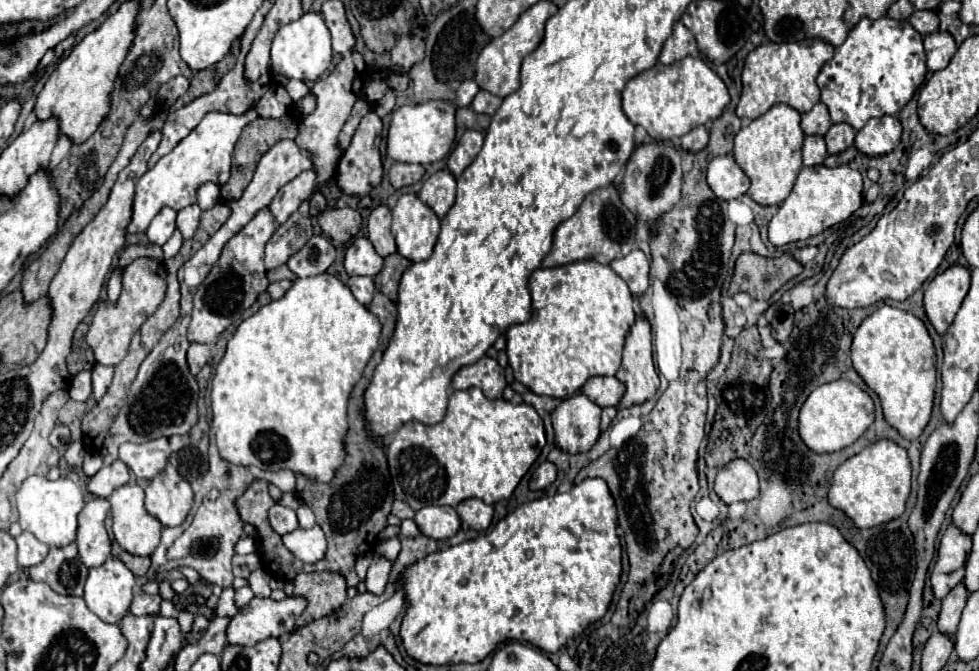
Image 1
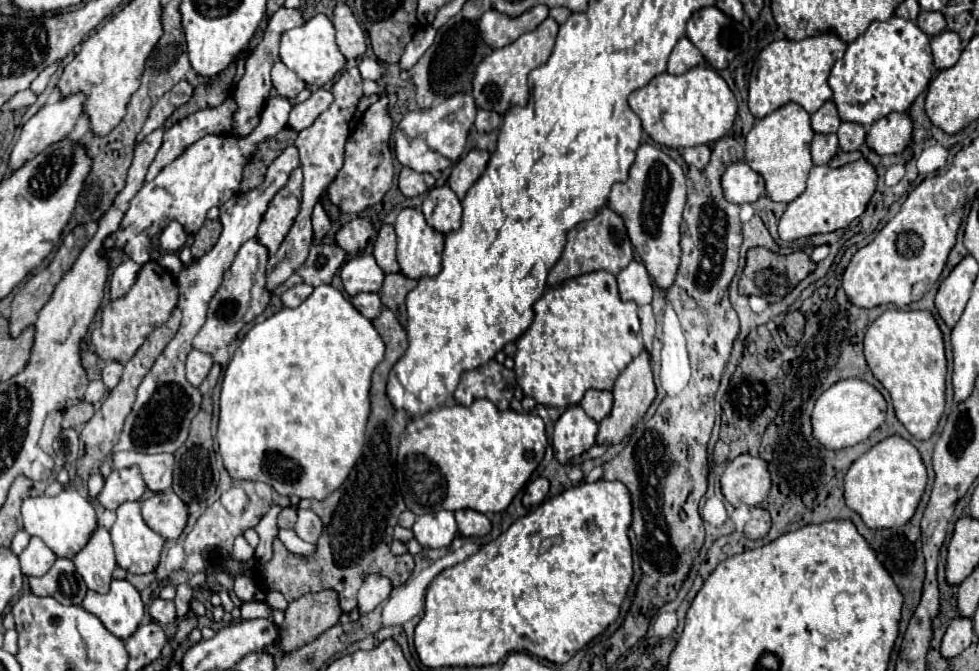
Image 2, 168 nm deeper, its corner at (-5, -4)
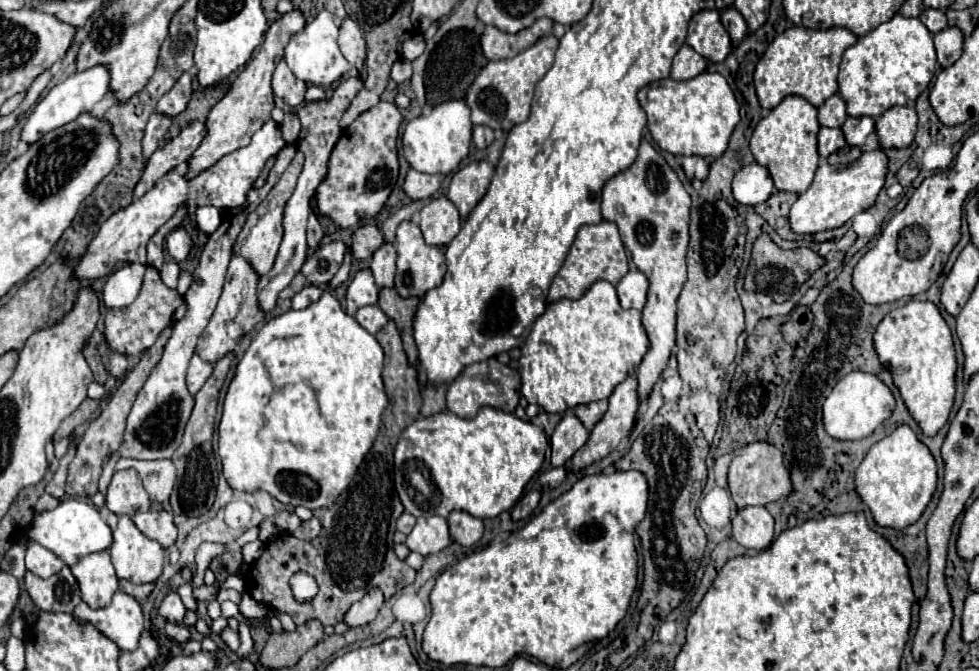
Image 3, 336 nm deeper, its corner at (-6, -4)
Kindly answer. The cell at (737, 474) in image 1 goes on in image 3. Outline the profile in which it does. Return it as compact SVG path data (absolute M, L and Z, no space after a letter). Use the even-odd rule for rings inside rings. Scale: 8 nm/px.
M761 441L751 443L739 451L739 455L733 457L729 467L729 491L733 495L735 505L747 507L747 505L767 505L771 501L777 501L791 493L791 479L787 469L783 467L783 455L773 445Z

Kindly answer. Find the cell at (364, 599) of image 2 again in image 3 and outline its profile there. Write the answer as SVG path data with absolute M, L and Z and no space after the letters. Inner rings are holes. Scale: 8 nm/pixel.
M371 587L361 601L357 601L357 603L351 605L351 609L345 615L345 623L349 627L367 625L369 621L373 621L377 617L377 611L381 609L383 601L385 601L383 599L383 591L379 587Z

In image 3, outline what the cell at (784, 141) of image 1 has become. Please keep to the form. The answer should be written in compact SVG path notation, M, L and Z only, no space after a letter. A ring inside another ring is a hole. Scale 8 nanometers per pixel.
M791 95L785 97L771 113L759 121L755 127L749 147L755 157L755 161L763 167L767 167L775 189L787 191L787 193L805 193L813 181L813 173L819 163L819 153L817 153L817 133L819 133L819 123L817 123L817 107L813 107L809 101L803 97Z

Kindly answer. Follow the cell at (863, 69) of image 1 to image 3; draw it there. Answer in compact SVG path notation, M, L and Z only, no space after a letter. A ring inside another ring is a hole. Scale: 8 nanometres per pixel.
M895 15L891 21L881 23L855 45L843 53L839 71L839 95L847 103L847 115L881 117L889 107L913 107L919 93L923 93L937 71L937 57L933 47L933 33L919 21Z

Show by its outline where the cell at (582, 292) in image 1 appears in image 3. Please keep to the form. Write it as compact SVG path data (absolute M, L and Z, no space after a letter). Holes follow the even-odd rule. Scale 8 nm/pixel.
M595 281L583 297L559 299L557 303L553 301L547 305L545 313L537 317L525 345L521 347L521 393L529 403L539 403L539 407L543 407L547 413L563 413L581 403L607 399L627 377L627 373L639 367L647 347L649 339L641 325L641 313L633 309L621 309L615 287L609 281Z

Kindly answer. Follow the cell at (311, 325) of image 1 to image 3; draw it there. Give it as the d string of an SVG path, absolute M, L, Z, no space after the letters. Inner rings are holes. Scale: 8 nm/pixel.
M323 291L321 299L311 303L307 309L301 311L287 311L279 317L273 317L271 321L267 321L255 335L255 339L251 341L251 345L247 347L245 355L239 359L237 367L235 367L235 375L229 383L225 401L223 401L223 415L221 415L221 423L219 423L219 457L221 457L221 465L223 465L223 475L227 479L227 483L237 489L237 491L267 491L271 497L279 499L285 505L303 505L307 509L319 509L319 507L331 507L335 503L335 499L349 487L357 467L361 465L363 457L367 455L367 451L371 449L379 425L381 425L381 413L387 407L387 395L383 391L383 381L381 381L381 367L383 367L383 351L381 345L377 343L375 335L371 335L367 329L363 329L355 317L347 315L341 309L341 303L331 295L331 291Z

